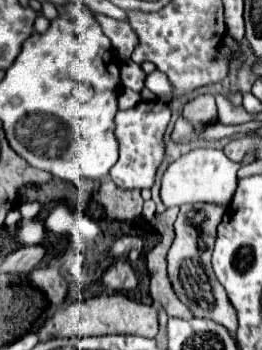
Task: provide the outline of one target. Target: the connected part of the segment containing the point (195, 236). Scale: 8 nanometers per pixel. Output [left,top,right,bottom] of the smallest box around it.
[167,204,237,334]

